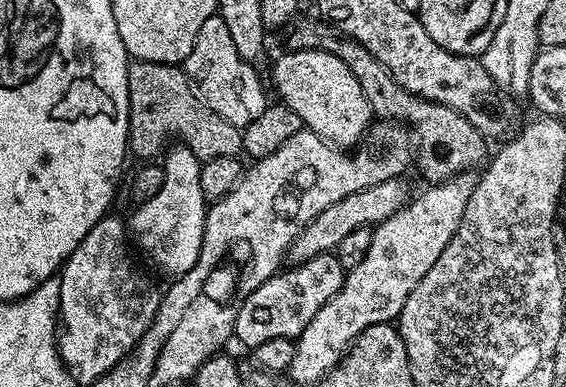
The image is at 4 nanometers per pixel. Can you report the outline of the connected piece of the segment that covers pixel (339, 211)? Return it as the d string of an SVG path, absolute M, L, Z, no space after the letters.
M408 178L392 179L383 181L374 187L363 189L359 193L351 193L351 197L343 197L343 201L335 201L335 205L323 209L319 217L312 219L300 233L295 237L295 241L289 247L287 256L290 264L306 263L311 261L311 257L316 255L327 255L336 252L339 241L347 237L354 229L360 227L373 227L378 223L387 221L393 214L400 211L406 203L410 202Z

